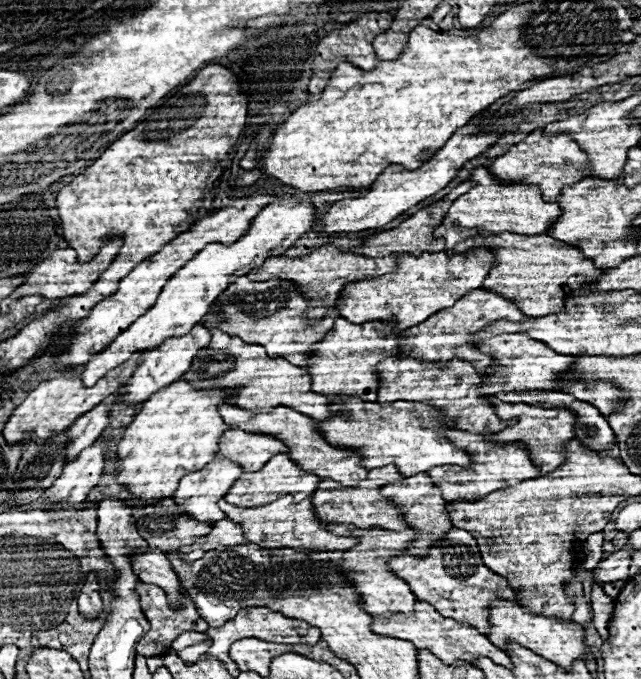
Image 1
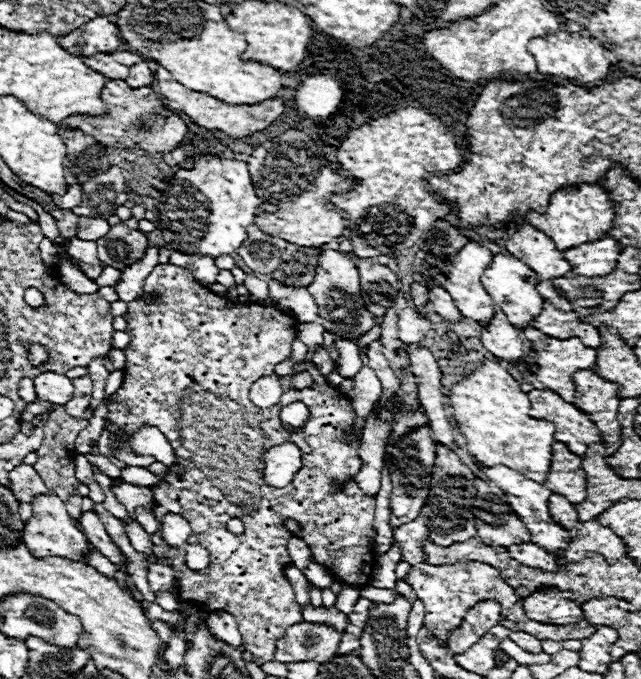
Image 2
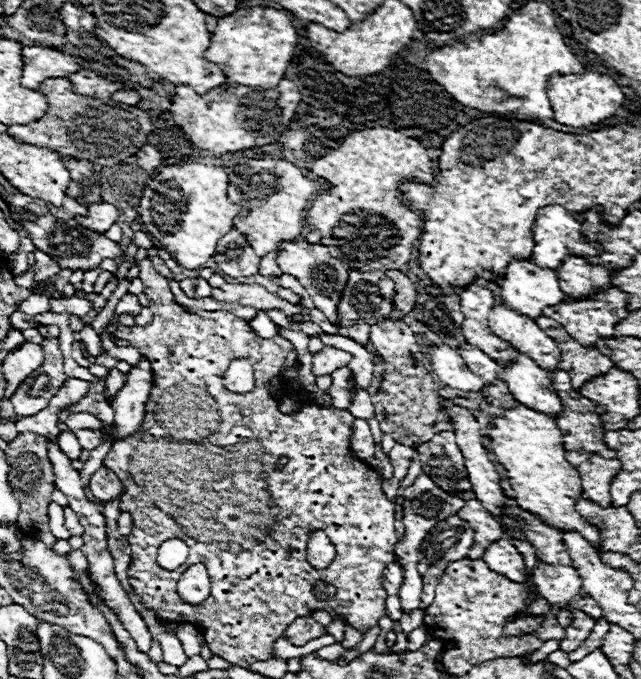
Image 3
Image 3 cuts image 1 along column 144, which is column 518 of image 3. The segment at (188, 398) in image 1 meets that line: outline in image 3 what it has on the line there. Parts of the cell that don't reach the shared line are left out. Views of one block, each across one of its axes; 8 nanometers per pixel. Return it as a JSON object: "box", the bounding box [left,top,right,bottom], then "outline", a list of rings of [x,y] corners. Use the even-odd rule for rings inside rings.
{"box":[488,404,600,548],"outline":[[[516,404],[514,408],[504,410],[498,416],[490,418],[488,438],[490,450],[496,454],[496,460],[504,466],[508,482],[516,492],[516,504],[536,516],[540,516],[552,528],[576,528],[588,536],[588,542],[598,548],[600,532],[596,526],[588,524],[582,518],[574,504],[582,496],[580,474],[578,470],[566,462],[562,430],[556,426],[554,418],[542,412],[536,412],[524,404]]]}

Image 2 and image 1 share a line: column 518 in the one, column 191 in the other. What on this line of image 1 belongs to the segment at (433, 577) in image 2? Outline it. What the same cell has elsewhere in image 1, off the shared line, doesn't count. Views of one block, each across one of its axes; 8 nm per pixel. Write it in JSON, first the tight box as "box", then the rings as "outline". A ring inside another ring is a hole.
{"box":[136,582,208,658],"outline":[[[140,582],[138,588],[142,588],[142,611],[150,622],[150,632],[138,642],[136,653],[146,658],[153,656],[162,656],[170,650],[170,644],[176,640],[176,636],[180,636],[180,632],[206,632],[208,624],[202,620],[202,616],[196,612],[196,606],[192,602],[192,598],[188,594],[184,594],[184,608],[182,610],[172,610],[168,606],[168,598],[164,594],[162,588],[154,586],[154,584],[144,584]]]}

